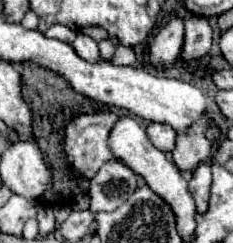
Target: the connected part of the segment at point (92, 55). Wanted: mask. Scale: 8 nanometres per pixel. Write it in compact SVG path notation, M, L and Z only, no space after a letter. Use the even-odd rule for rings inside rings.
M82 33L77 34L72 47L74 47L74 51L78 51L78 57L82 57L90 63L98 63L98 59L102 59L100 51L98 51L98 43L94 39L86 39L86 35L82 35Z

